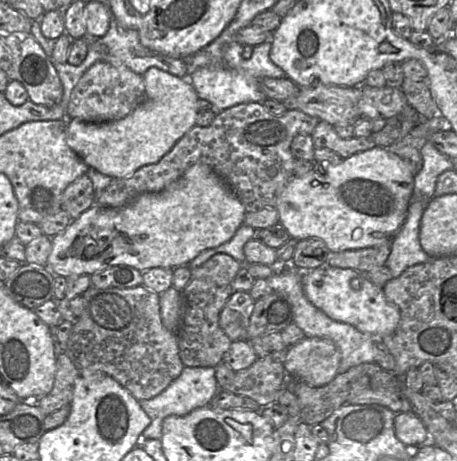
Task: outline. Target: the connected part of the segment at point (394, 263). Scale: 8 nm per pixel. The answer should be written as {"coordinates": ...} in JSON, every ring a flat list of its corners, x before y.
{"coordinates":[[406,217,399,232,392,240,391,252,385,266,390,269,393,279,398,278,409,267,433,259,421,247,420,224,416,221,415,228,410,230,410,219]]}

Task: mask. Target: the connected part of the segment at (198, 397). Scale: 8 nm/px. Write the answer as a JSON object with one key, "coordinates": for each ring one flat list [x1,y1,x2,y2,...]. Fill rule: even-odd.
{"coordinates":[[184,367,181,374,160,394,140,402,140,406,150,417,151,422,141,435,141,441,161,439,163,420,170,415,184,416,197,408,209,405,218,393,215,367]]}

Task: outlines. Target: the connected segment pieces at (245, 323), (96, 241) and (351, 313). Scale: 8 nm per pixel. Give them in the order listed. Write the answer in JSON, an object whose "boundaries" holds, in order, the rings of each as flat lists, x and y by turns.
{"boundaries":[[[234,292,219,316,219,325,231,341,246,340,255,301,248,292]],[[194,164,184,174,160,192,139,195,121,208,94,204,68,227,52,237,52,250,47,266,65,278,93,275,111,266,127,265,142,272,152,268,176,268,188,265,205,250,229,241,244,223,247,212,234,190,206,164]],[[329,265,300,270,306,298,331,319,350,324,377,339,396,330,400,321,399,308,387,300,383,288,373,284,366,274]]]}

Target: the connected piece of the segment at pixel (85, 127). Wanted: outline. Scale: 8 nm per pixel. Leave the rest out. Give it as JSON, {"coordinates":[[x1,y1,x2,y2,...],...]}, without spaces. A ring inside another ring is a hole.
{"coordinates":[[156,67,143,75,145,99,126,117,102,123,67,119,66,142,88,165,114,179,131,176,139,168,157,163,193,126,198,116,196,90,188,78,179,78]]}

